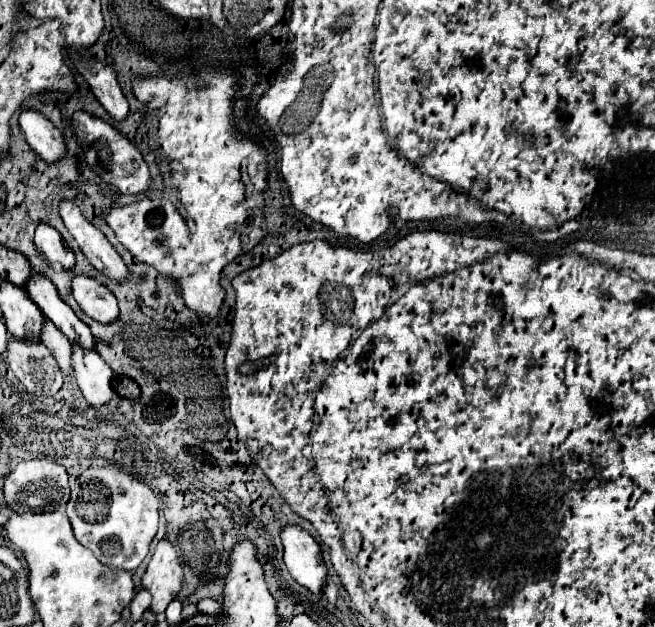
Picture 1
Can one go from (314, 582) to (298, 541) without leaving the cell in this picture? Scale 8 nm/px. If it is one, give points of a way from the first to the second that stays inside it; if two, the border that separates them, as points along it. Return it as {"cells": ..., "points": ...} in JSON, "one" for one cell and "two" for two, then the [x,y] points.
{"cells":"one","points":[[300,562]]}

